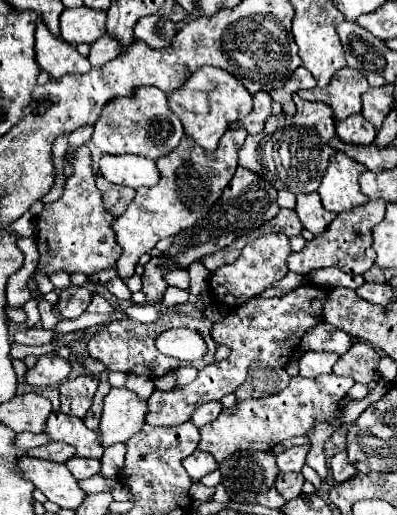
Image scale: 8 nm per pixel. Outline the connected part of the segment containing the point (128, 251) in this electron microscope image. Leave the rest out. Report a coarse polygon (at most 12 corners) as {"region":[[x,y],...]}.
{"region":[[247,132],[215,152],[185,136],[111,224],[121,278],[209,212]]}

